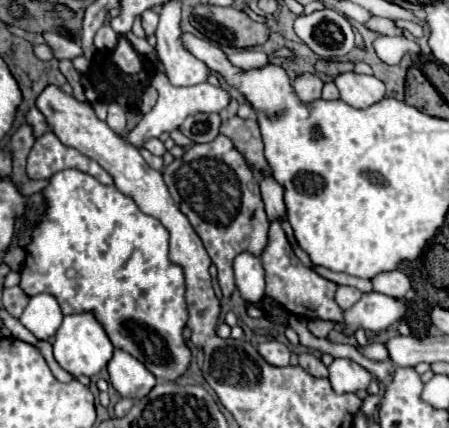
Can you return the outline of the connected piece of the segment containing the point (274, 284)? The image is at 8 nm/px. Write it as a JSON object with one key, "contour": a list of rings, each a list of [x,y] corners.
{"contour":[[[272,221],[272,225],[270,225],[268,249],[264,249],[264,253],[262,253],[262,265],[264,265],[264,273],[266,273],[266,293],[270,297],[274,297],[284,309],[288,309],[290,313],[304,317],[304,319],[328,319],[334,323],[340,321],[342,309],[334,301],[334,293],[336,293],[338,285],[320,277],[316,271],[306,269],[300,263],[300,259],[294,255],[292,247],[284,235],[284,229],[276,221]]]}

